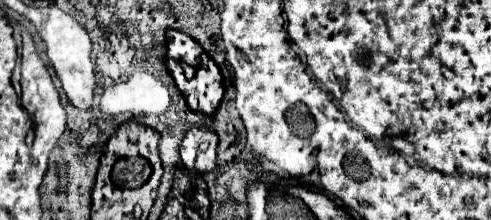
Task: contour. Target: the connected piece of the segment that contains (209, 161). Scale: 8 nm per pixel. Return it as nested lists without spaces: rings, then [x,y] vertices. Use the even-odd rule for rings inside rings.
[[[206,128],[190,130],[180,144],[180,158],[184,168],[196,176],[206,176],[216,170],[218,156],[218,136]]]

